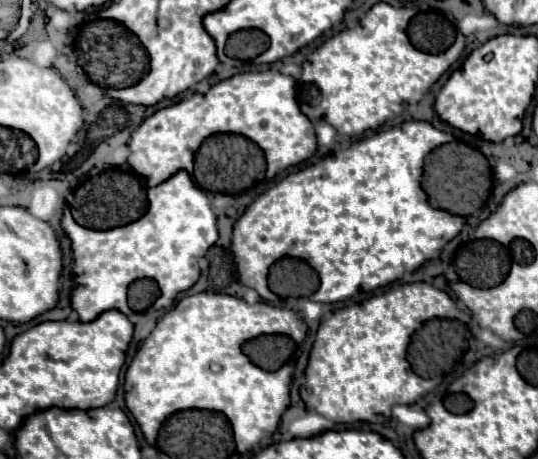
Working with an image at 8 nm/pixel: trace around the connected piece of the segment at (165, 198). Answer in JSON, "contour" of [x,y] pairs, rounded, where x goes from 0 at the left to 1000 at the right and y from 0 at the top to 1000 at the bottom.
{"contour":[[[329,375],[303,401],[277,410],[273,436],[277,453],[258,479],[206,501],[154,497],[136,479],[128,451],[119,453],[113,497],[132,523],[136,601],[147,606],[147,619],[132,632],[132,671],[151,702],[169,702],[199,675],[221,675],[240,688],[236,623],[247,610],[281,606],[292,614],[299,641],[281,667],[284,675],[314,671],[333,636],[366,614],[370,566],[407,519],[385,423],[348,375]]]}

